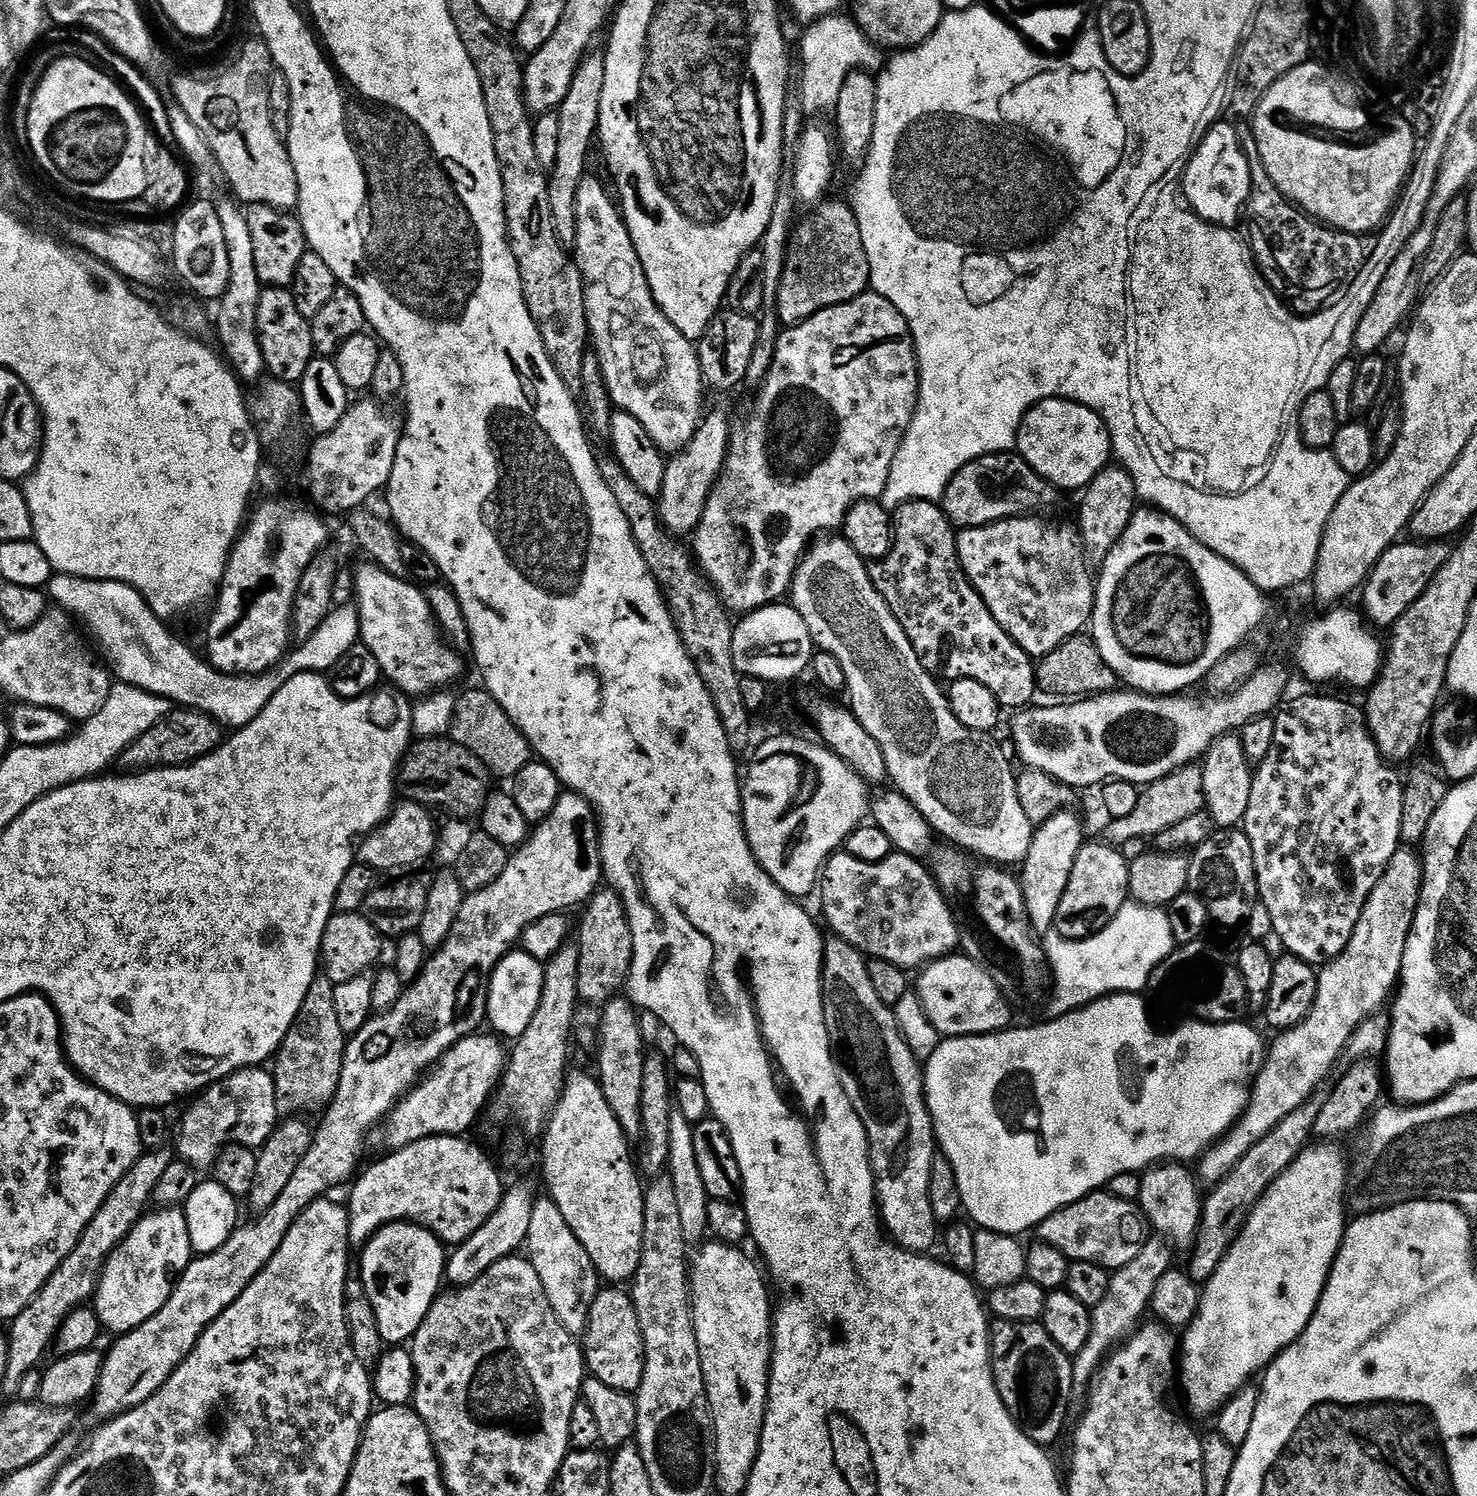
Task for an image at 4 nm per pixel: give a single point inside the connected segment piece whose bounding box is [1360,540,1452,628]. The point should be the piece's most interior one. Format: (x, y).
(1400, 577)

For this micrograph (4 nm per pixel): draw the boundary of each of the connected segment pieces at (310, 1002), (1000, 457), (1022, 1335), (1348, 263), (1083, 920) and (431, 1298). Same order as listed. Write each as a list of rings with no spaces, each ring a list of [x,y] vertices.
[[[320,974],[306,992],[298,1018],[280,1043],[272,1060],[275,1078],[275,1102],[279,1117],[290,1118],[312,1109],[323,1109],[332,1103],[346,1066],[348,1037],[339,1025],[334,1007],[335,984]]]
[[[993,452],[991,456],[980,456],[962,466],[950,478],[942,497],[944,513],[957,529],[977,528],[1011,516],[1026,516],[1039,513],[1056,500],[1056,485],[1043,480],[1029,464],[1012,452]]]
[[[996,1320],[990,1328],[990,1343],[992,1346],[992,1373],[998,1386],[998,1394],[1002,1394],[1002,1402],[1010,1410],[1012,1417],[1016,1419],[1021,1430],[1029,1436],[1034,1443],[1041,1446],[1049,1446],[1060,1436],[1064,1423],[1068,1420],[1068,1403],[1072,1400],[1072,1366],[1073,1357],[1067,1356],[1046,1334],[1043,1323],[1012,1322]]]
[[[1249,153],[1247,157],[1248,160],[1254,160],[1254,162],[1248,162],[1249,166],[1254,166],[1254,172],[1249,172],[1251,176],[1250,197],[1253,198],[1254,204],[1246,206],[1254,206],[1256,220],[1260,224],[1264,224],[1264,228],[1268,228],[1270,234],[1274,232],[1276,244],[1280,244],[1280,248],[1282,248],[1282,250],[1276,250],[1278,263],[1282,264],[1284,268],[1290,268],[1290,270],[1286,270],[1286,272],[1290,272],[1288,276],[1292,276],[1294,282],[1304,280],[1302,284],[1306,284],[1308,288],[1324,288],[1338,280],[1343,280],[1346,285],[1350,283],[1366,259],[1366,248],[1363,248],[1360,242],[1361,237],[1355,233],[1337,232],[1323,226],[1292,203],[1289,206],[1276,206],[1276,204],[1280,204],[1283,195],[1274,186],[1273,180],[1266,174],[1265,168],[1260,168],[1262,164],[1256,162],[1256,153]]]
[[[1085,842],[1074,858],[1062,902],[1058,902],[1055,927],[1066,937],[1083,938],[1107,926],[1112,917],[1130,900],[1128,891],[1129,857],[1124,857],[1119,847],[1111,843]]]
[[[397,1222],[376,1229],[364,1245],[362,1255],[358,1275],[374,1306],[375,1324],[380,1328],[383,1343],[400,1346],[411,1341],[442,1291],[445,1245],[422,1224]]]

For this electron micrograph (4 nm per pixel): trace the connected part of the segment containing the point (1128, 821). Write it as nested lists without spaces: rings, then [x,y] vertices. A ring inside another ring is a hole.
[[[1199,763],[1188,764],[1145,787],[1138,806],[1134,806],[1134,814],[1126,814],[1126,818],[1118,818],[1109,823],[1107,839],[1113,845],[1124,846],[1127,840],[1140,840],[1143,836],[1152,838],[1157,833],[1176,826],[1183,819],[1203,811],[1205,811],[1203,770]]]

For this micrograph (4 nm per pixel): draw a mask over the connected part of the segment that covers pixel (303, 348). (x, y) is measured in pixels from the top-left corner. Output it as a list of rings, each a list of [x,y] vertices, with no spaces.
[[[265,287],[256,303],[256,337],[262,346],[267,375],[293,386],[299,385],[314,357],[309,317],[298,314],[291,291],[287,287]]]

